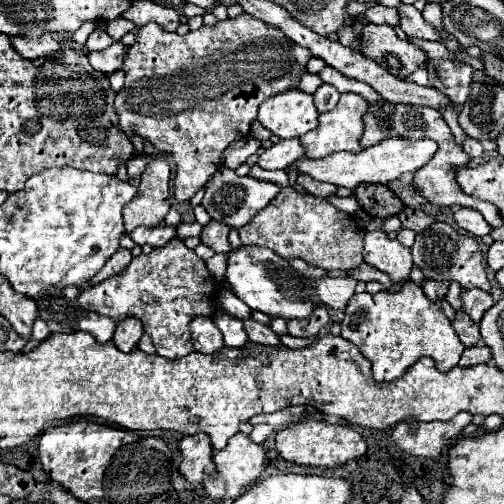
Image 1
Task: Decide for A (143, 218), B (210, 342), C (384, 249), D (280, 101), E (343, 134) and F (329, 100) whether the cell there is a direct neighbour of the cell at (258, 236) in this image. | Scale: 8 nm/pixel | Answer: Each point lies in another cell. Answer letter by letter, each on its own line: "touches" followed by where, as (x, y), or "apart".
A: apart
B: apart
C: touches (362, 247)
D: apart
E: apart
F: apart

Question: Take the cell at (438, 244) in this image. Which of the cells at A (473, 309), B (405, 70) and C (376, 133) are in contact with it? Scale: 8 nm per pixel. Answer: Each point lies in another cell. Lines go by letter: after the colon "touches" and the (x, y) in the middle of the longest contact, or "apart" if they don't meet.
A: touches (477, 287)
B: apart
C: apart

